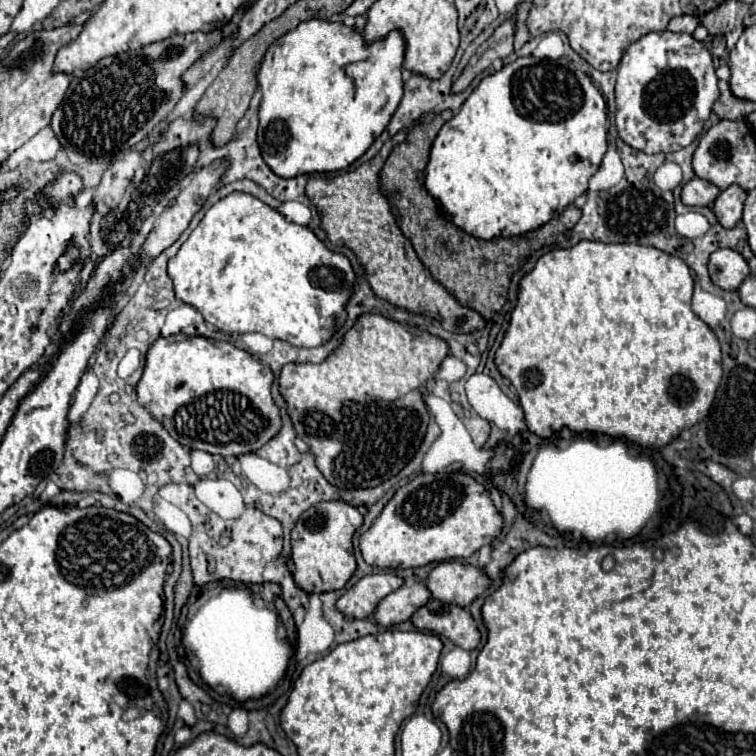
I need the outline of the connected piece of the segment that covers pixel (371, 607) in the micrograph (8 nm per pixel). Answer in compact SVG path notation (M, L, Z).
M378 572L378 574L364 576L336 602L336 608L344 616L368 618L376 612L378 604L388 594L398 590L400 586L404 586L404 580L390 572Z

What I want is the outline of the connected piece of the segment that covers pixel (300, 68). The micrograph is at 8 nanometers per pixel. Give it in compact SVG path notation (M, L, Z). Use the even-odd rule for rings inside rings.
M308 20L278 38L264 54L256 80L262 92L258 144L264 162L280 178L296 178L302 174L340 172L356 162L372 142L388 126L392 114L402 100L402 60L404 38L398 30L384 40L364 46L362 36L340 22Z

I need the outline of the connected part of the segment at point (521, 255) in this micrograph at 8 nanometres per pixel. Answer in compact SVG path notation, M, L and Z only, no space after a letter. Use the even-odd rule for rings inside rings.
M444 110L444 112L436 114L434 118L414 126L412 132L408 134L406 142L398 144L392 150L384 168L380 170L380 186L382 186L384 194L388 196L392 214L396 216L400 230L412 240L412 246L414 246L418 258L432 272L432 276L444 288L448 288L448 292L462 306L468 306L468 308L480 312L486 320L492 320L492 316L496 312L500 312L508 300L508 286L510 286L512 274L518 272L526 264L530 254L534 254L536 250L540 250L544 246L552 246L552 242L556 242L558 236L566 234L580 220L582 210L578 206L570 204L562 216L550 220L542 228L528 232L524 236L518 236L518 238L502 238L502 244L514 244L514 268L510 272L502 274L502 272L498 272L498 266L492 266L492 264L484 262L484 258L478 258L474 254L472 244L480 244L480 240L476 240L474 236L468 236L452 222L446 222L438 210L436 200L428 194L428 190L424 186L424 170L426 170L428 160L430 160L430 146L436 138L438 130L442 128L442 124L448 122L452 116L454 116L452 110ZM548 226L550 226L550 240L548 240Z

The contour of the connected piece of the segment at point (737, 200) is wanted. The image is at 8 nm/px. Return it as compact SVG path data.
M728 186L714 202L714 214L724 228L734 228L742 220L742 206L746 202L746 190L740 186Z

